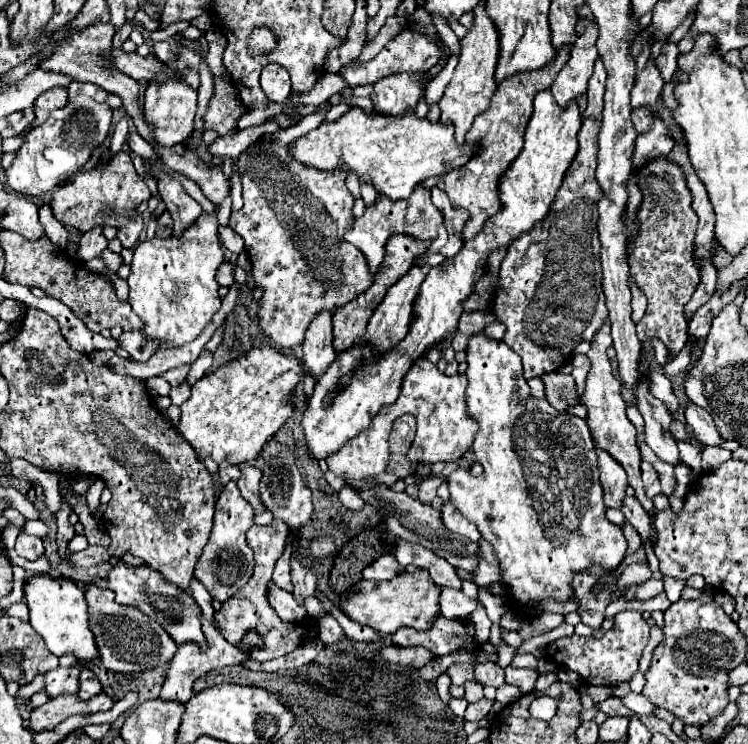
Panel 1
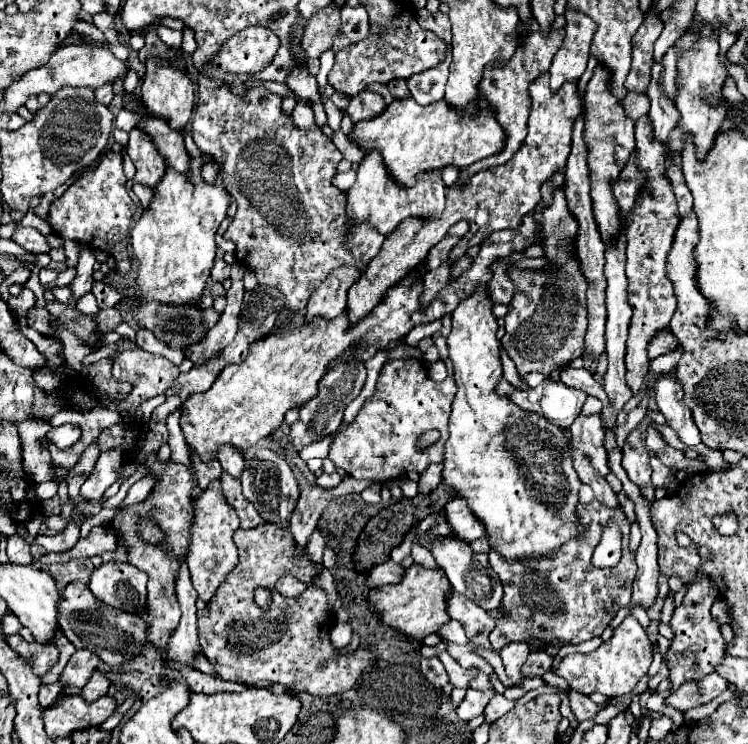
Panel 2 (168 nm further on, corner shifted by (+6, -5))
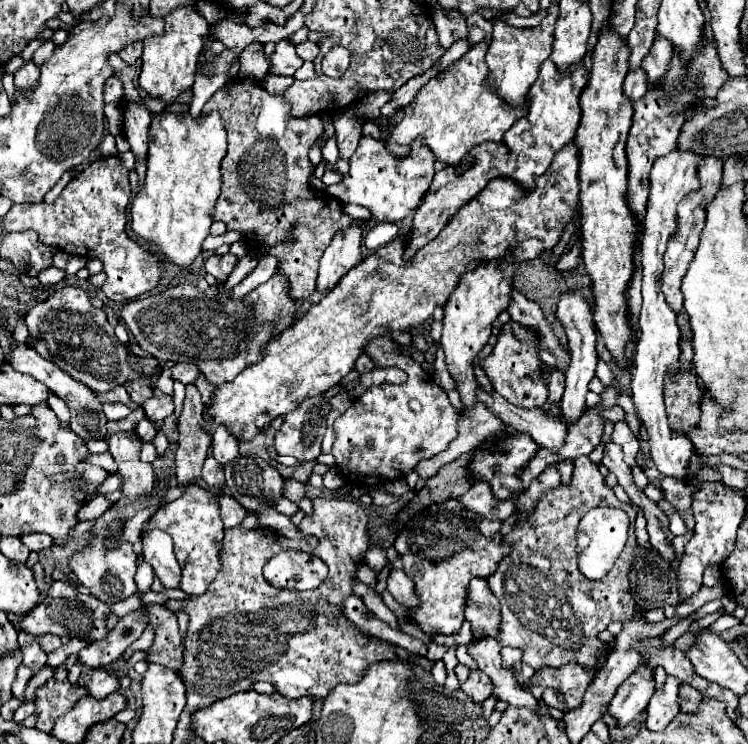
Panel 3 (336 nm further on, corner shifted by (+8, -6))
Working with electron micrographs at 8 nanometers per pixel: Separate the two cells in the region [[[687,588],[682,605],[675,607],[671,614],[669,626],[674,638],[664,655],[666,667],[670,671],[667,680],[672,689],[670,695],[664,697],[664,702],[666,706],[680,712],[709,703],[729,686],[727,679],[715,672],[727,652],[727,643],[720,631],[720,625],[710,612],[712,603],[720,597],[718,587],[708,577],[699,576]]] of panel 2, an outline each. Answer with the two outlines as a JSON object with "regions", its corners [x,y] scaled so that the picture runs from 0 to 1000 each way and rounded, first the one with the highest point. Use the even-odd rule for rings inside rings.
{"regions":[[[[934,774],[926,784],[918,786],[912,813],[902,816],[897,825],[894,841],[901,851],[898,864],[890,875],[890,897],[893,897],[896,926],[905,927],[912,919],[920,917],[933,918],[957,902],[965,891],[972,876],[972,864],[963,848],[960,835],[952,829],[949,817],[956,805],[961,804],[960,789],[943,774]]],[[[955,903],[945,907],[943,913],[933,914],[933,918],[912,919],[905,927],[897,929],[896,934],[888,937],[888,944],[896,952],[916,957],[957,940],[963,931],[973,926],[973,922],[972,913]]]]}

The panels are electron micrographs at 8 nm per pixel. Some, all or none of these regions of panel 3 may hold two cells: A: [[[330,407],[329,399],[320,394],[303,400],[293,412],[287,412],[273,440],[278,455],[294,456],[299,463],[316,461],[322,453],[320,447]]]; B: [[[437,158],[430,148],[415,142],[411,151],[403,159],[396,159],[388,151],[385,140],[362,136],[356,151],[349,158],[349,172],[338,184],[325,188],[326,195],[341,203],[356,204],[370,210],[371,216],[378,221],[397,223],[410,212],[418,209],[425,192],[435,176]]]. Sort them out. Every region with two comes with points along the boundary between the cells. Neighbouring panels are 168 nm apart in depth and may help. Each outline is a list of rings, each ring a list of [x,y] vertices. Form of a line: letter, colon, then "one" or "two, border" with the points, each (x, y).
A: one
B: one

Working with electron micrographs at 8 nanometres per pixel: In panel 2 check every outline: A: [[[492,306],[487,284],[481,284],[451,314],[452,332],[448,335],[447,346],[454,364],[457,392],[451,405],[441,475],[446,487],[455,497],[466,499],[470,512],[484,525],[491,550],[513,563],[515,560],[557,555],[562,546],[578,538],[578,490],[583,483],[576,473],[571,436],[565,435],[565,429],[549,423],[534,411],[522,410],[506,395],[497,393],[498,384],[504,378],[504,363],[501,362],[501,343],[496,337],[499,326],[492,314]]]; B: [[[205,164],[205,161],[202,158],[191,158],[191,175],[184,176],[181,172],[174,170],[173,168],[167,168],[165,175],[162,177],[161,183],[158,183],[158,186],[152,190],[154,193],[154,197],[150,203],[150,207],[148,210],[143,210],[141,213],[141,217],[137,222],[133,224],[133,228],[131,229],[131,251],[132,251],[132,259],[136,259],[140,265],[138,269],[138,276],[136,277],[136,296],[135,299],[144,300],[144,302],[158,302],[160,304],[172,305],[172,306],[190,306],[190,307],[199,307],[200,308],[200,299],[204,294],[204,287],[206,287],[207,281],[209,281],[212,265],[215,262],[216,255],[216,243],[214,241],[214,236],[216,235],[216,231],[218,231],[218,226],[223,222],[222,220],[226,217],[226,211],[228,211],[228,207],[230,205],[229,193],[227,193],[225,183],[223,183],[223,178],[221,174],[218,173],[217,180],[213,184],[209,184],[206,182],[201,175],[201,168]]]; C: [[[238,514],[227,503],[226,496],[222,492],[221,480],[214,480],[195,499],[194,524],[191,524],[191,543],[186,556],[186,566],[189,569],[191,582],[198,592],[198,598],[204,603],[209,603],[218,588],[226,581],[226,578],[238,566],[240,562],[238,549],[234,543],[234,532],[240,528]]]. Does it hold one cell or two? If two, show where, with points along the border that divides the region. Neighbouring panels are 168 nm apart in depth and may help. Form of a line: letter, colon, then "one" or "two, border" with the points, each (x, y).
A: one
B: one
C: one

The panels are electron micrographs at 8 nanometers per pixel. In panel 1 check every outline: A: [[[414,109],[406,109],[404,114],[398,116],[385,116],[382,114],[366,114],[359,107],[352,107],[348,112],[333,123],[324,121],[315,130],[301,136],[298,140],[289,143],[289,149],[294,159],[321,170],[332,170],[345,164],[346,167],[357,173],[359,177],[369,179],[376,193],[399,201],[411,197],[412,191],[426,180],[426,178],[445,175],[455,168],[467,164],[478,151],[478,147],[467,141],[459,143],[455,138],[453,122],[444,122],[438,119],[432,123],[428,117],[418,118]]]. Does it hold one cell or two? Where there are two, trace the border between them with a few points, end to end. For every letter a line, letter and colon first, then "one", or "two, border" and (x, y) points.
A: one

